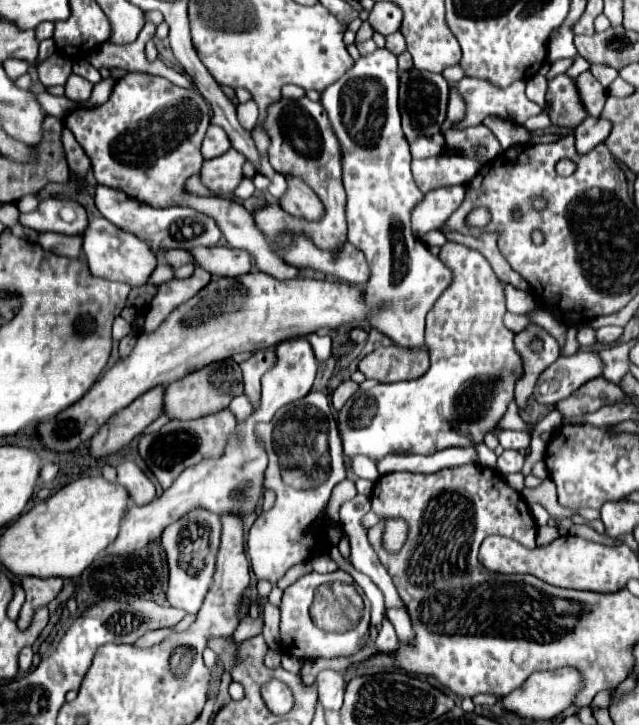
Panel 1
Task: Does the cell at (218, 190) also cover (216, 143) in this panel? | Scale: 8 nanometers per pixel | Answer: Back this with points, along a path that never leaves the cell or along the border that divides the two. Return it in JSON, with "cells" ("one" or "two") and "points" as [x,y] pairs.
{"cells":"two","points":[[204,160],[218,158],[219,156],[225,154],[225,152],[228,152],[232,147]]}

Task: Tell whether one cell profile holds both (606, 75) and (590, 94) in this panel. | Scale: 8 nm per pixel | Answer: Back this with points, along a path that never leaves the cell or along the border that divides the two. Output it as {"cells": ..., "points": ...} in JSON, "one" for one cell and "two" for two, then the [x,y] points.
{"cells":"two","points":[[590,71],[593,73],[593,76],[595,76],[595,78],[597,78],[597,80],[607,89]]}

